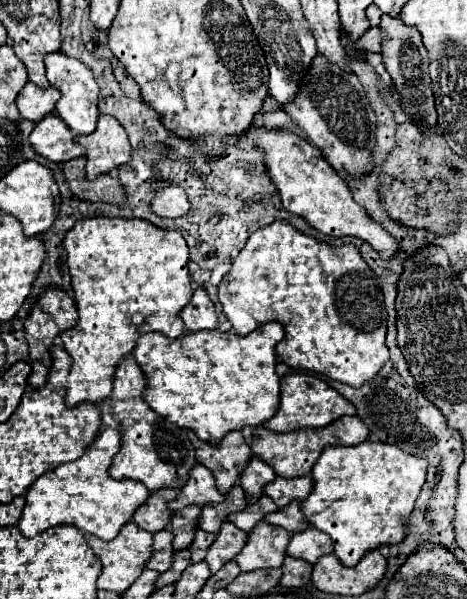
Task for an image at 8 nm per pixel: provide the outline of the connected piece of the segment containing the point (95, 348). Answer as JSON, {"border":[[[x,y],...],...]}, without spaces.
{"border":[[[92,217],[76,221],[76,225],[64,237],[64,249],[68,251],[68,269],[80,315],[76,327],[60,335],[64,349],[74,359],[66,383],[66,405],[74,407],[80,403],[102,403],[110,395],[118,361],[132,355],[136,339],[140,337],[138,333],[158,331],[168,339],[178,339],[178,335],[184,333],[180,313],[190,303],[194,293],[188,271],[188,245],[180,231],[162,231],[160,227],[154,227],[142,219]]]}

